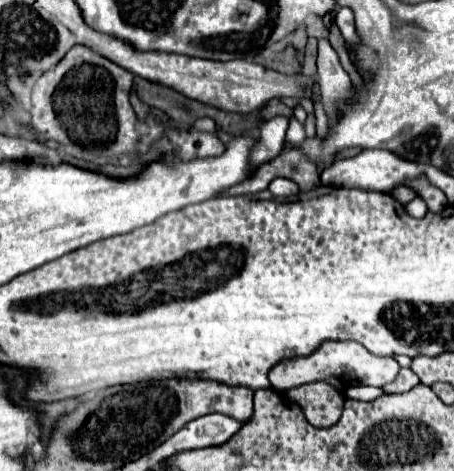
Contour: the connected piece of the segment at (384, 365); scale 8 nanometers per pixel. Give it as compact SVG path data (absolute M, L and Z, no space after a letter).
M325 342L321 348L317 348L317 352L309 356L293 356L281 360L271 368L268 377L271 386L278 388L279 392L317 380L335 386L339 392L345 392L351 386L383 386L383 392L387 394L403 394L419 384L417 376L409 368L399 370L399 364L393 358L373 356L367 348L363 348L357 342Z

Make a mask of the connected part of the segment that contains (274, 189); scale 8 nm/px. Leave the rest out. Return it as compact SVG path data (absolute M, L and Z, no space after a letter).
M275 178L269 184L269 190L271 190L271 194L275 194L279 198L289 198L289 196L295 196L299 192L299 186L289 178Z

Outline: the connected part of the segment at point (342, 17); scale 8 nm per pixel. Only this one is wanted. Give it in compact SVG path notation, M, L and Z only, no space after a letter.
M341 7L335 14L335 24L339 26L345 42L349 42L351 46L359 44L359 34L355 30L355 20L353 10L348 7Z

